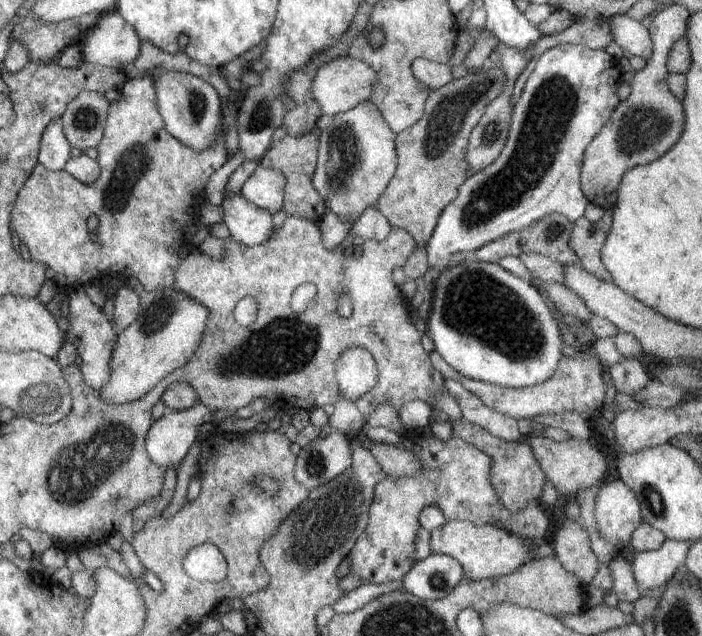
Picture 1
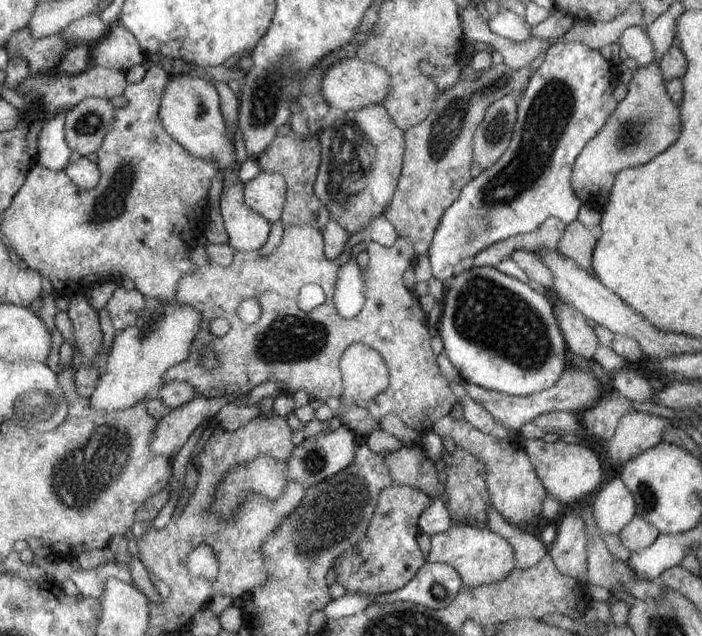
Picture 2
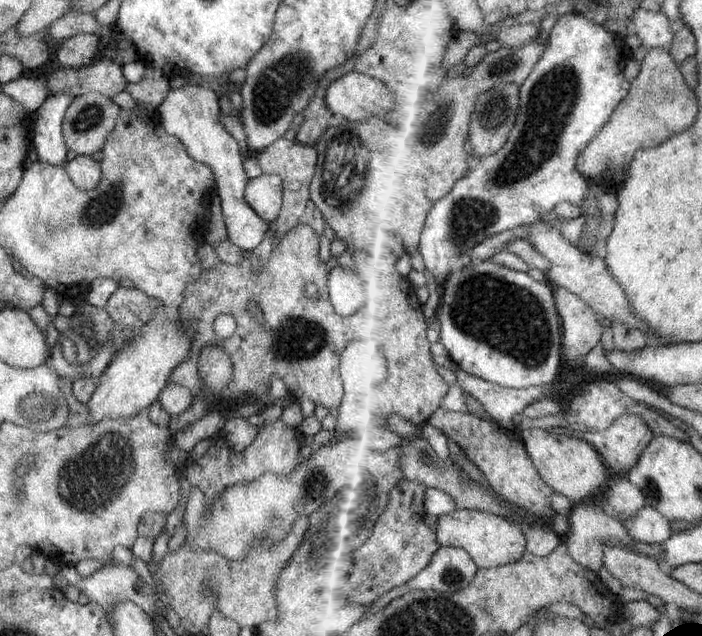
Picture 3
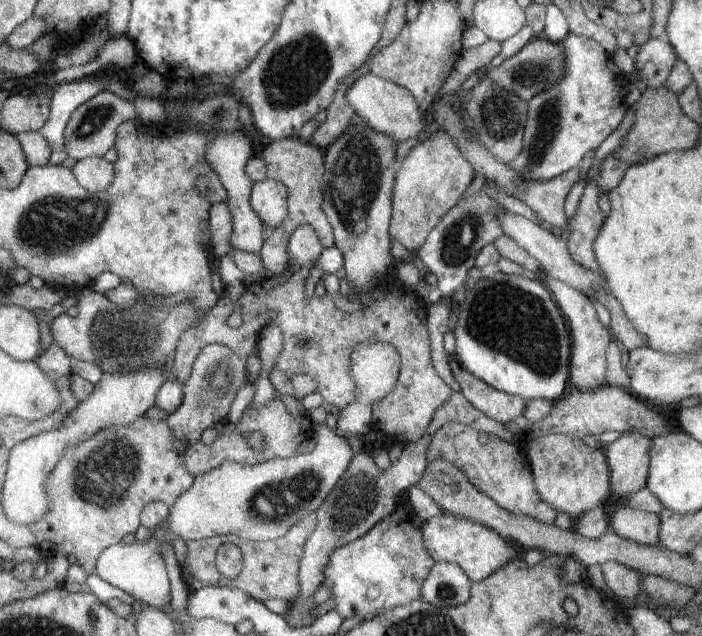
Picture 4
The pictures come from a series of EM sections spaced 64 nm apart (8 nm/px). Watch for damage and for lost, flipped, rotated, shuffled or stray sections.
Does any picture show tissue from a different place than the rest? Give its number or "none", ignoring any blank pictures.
none

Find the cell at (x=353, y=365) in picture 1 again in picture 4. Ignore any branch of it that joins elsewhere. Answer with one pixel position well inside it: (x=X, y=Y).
(x=375, y=368)

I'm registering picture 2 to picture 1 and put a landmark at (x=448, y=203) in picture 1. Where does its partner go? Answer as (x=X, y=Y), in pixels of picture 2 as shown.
(x=451, y=204)

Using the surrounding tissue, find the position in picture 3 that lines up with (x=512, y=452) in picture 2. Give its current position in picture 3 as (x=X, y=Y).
(x=509, y=440)

